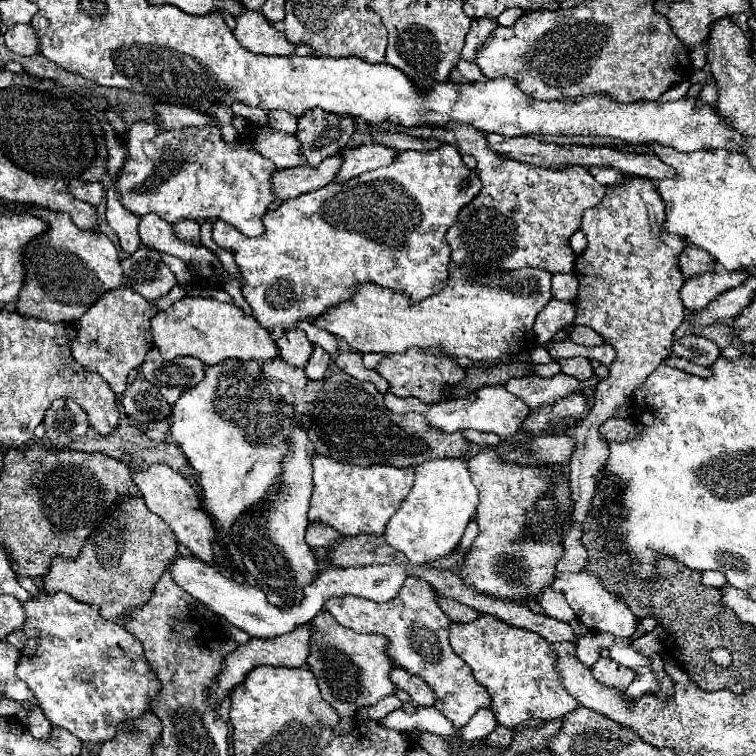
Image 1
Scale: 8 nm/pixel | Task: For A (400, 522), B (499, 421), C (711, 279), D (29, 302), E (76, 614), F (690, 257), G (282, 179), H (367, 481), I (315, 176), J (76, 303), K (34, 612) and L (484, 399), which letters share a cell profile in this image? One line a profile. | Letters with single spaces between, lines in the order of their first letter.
A
B L
C
D J
E K
F
G I
H

